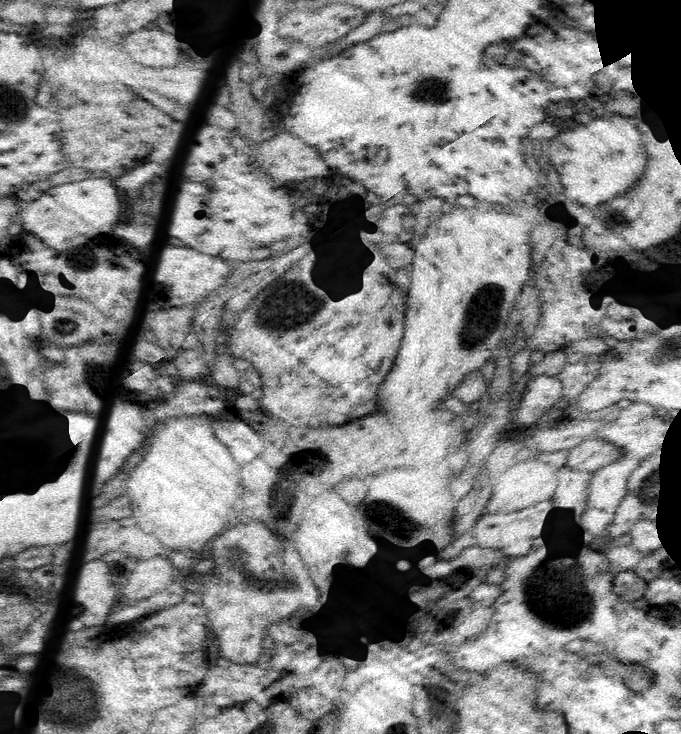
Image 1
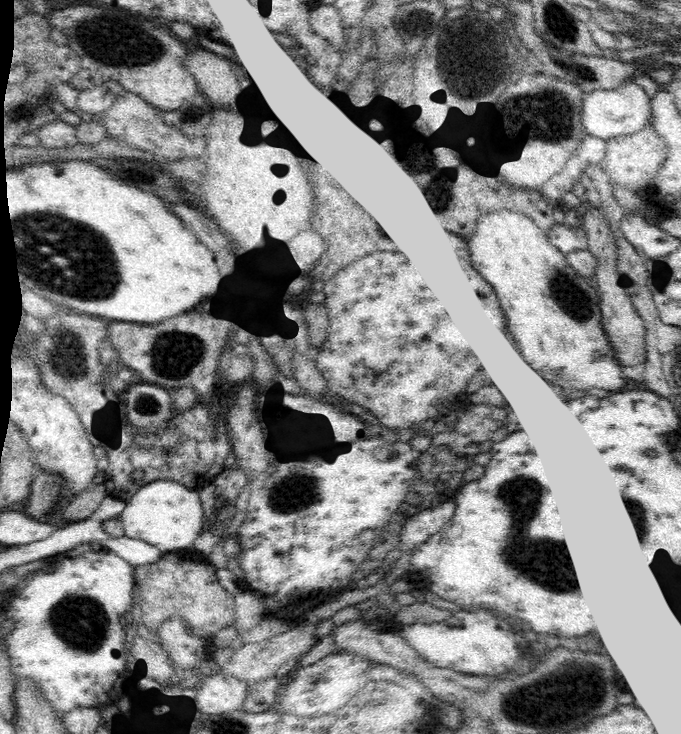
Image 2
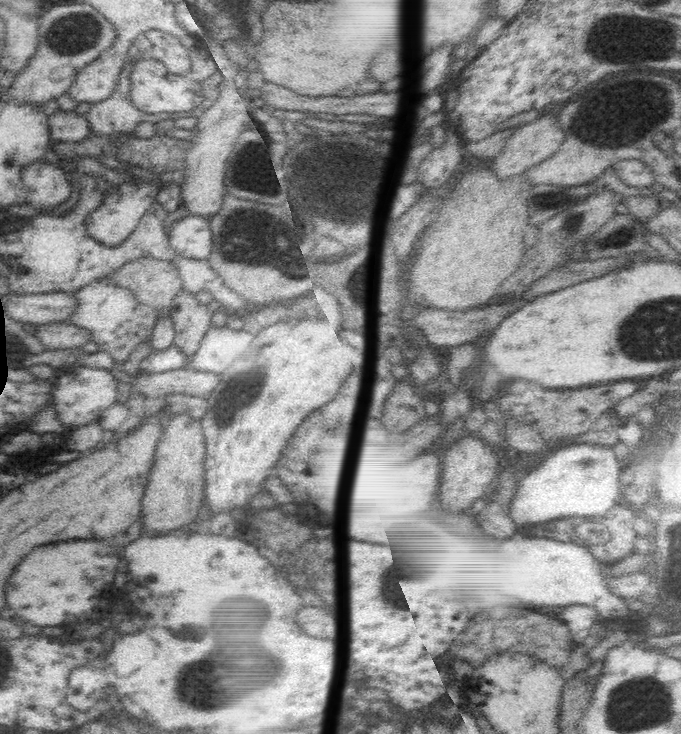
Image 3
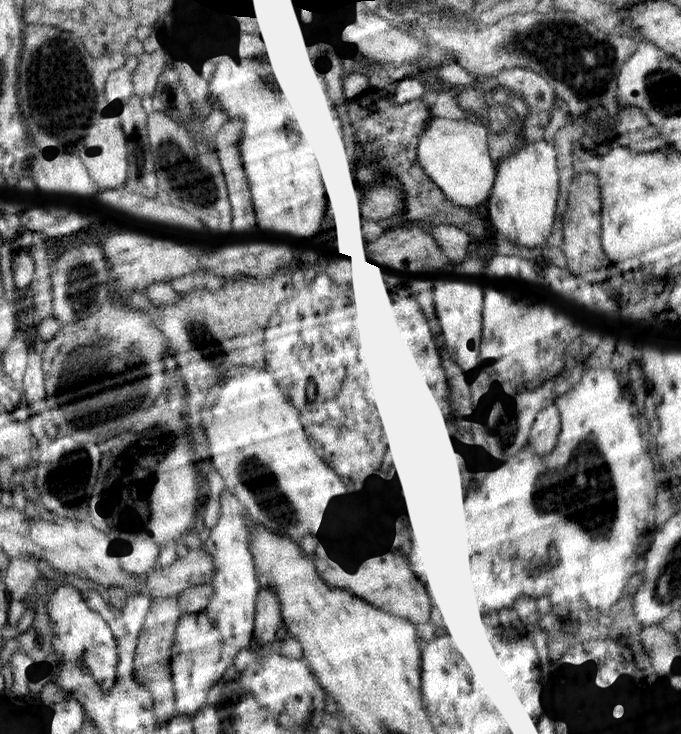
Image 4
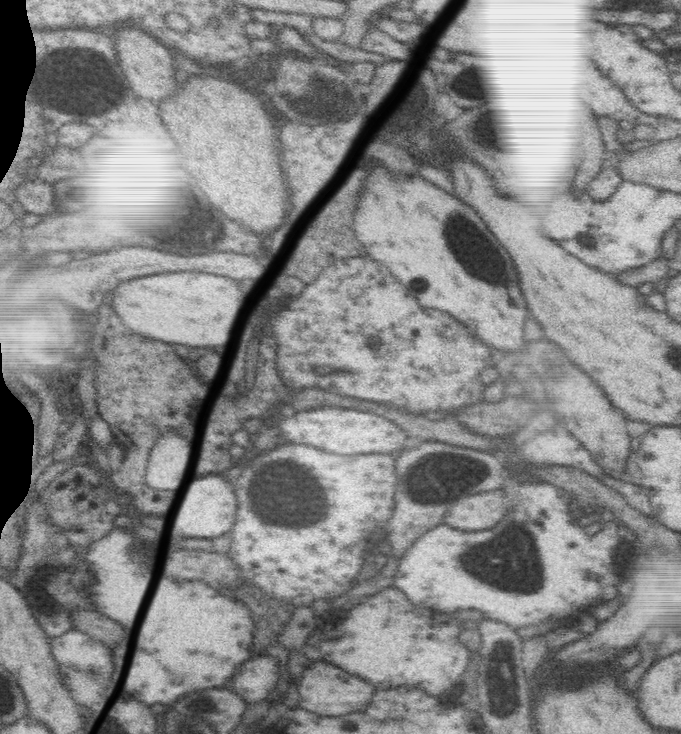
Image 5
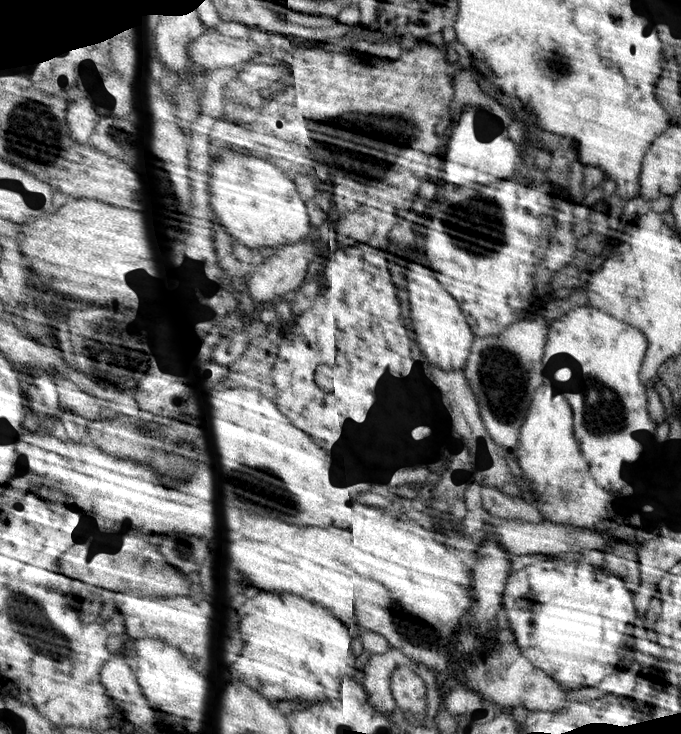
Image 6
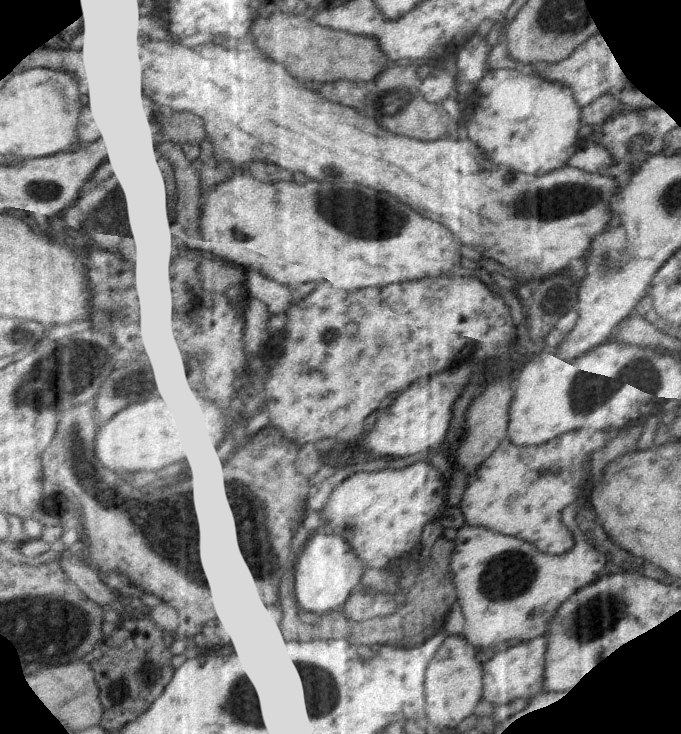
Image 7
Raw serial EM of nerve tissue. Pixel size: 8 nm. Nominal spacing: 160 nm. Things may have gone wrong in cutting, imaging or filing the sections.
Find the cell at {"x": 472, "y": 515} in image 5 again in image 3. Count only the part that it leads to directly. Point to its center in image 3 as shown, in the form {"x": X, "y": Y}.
{"x": 314, "y": 621}

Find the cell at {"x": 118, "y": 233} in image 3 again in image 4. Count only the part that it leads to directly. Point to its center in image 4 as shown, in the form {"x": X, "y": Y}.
{"x": 79, "y": 633}

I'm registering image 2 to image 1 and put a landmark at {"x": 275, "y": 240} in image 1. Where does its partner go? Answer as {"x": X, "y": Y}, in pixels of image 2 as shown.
{"x": 384, "y": 461}

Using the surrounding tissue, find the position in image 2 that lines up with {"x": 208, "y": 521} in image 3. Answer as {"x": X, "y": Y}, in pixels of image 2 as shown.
{"x": 587, "y": 378}

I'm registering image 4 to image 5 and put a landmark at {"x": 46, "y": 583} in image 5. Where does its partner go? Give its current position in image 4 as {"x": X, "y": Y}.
{"x": 583, "y": 45}

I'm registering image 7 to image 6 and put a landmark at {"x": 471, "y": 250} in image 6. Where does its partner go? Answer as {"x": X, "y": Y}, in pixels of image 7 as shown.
{"x": 373, "y": 509}

